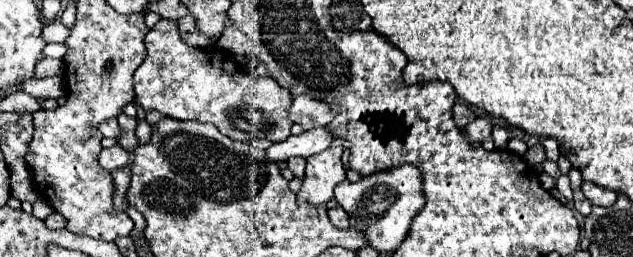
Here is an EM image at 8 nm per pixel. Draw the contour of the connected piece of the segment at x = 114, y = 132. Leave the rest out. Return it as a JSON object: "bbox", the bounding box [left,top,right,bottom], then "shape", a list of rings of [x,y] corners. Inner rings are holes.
{"bbox":[98,119,120,137],"shape":[[[108,119],[108,121],[100,123],[98,129],[100,129],[100,133],[104,137],[118,137],[120,135],[120,127],[118,127],[118,121],[116,119]]]}

